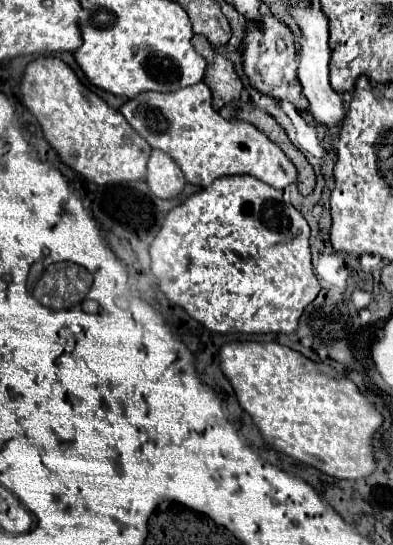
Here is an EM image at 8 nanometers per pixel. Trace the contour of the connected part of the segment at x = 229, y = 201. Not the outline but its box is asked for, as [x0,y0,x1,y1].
[151,175,321,335]

